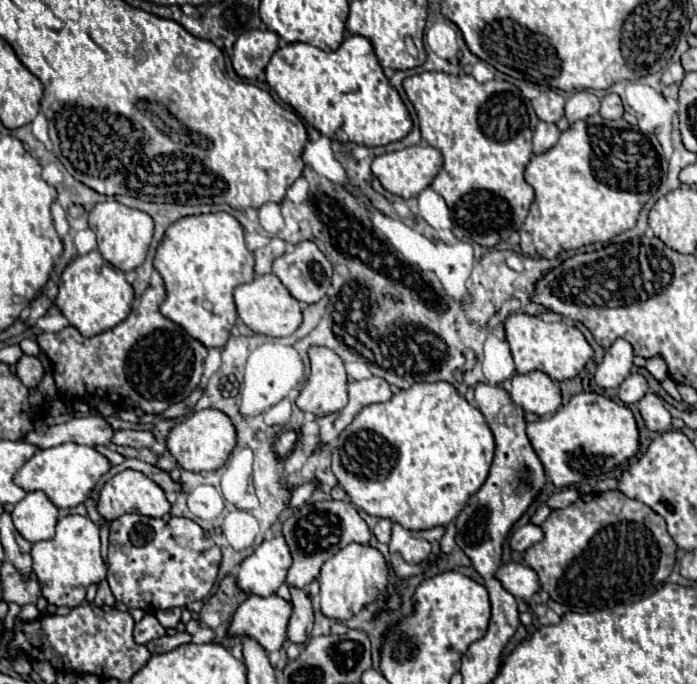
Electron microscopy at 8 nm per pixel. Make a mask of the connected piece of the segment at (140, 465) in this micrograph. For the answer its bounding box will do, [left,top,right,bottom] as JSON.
[103,459,183,493]

